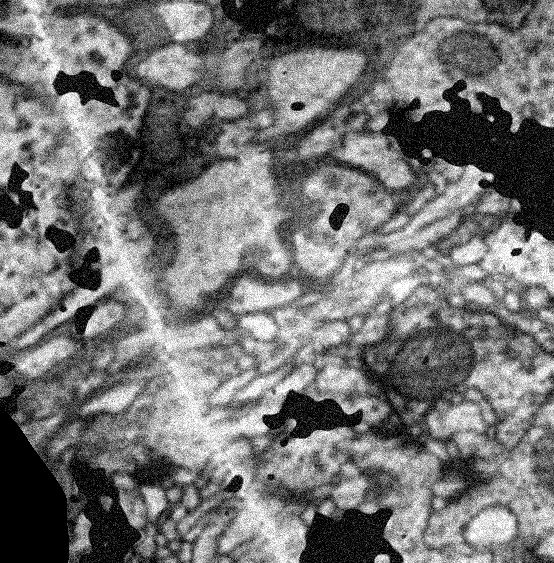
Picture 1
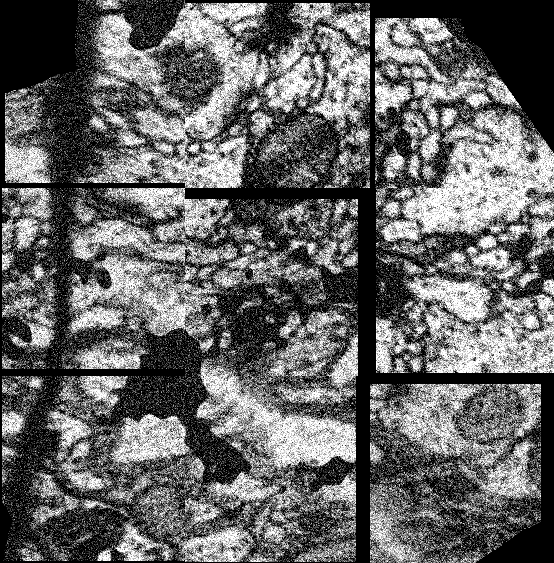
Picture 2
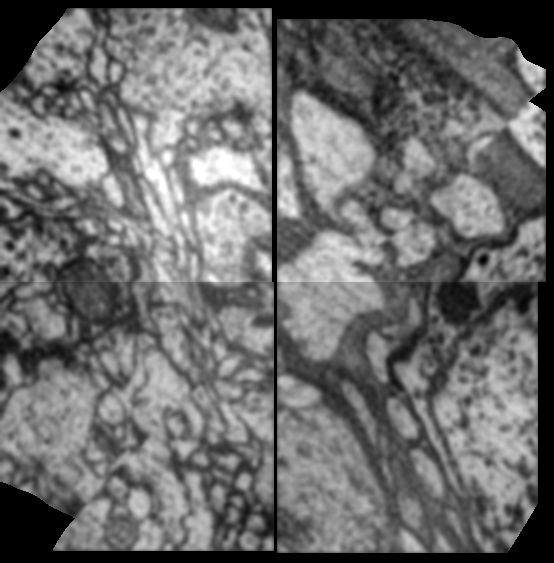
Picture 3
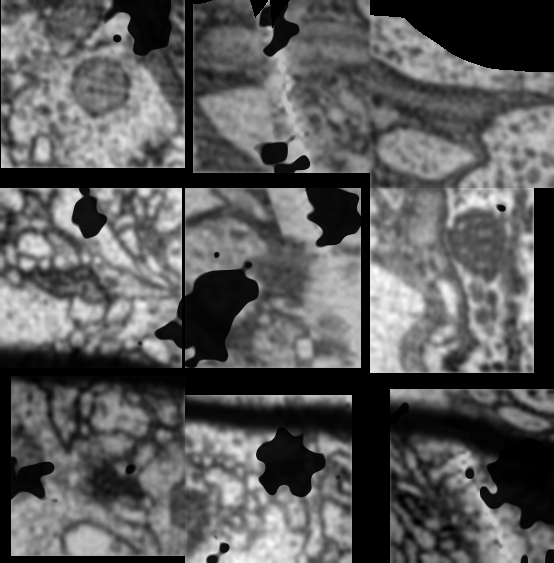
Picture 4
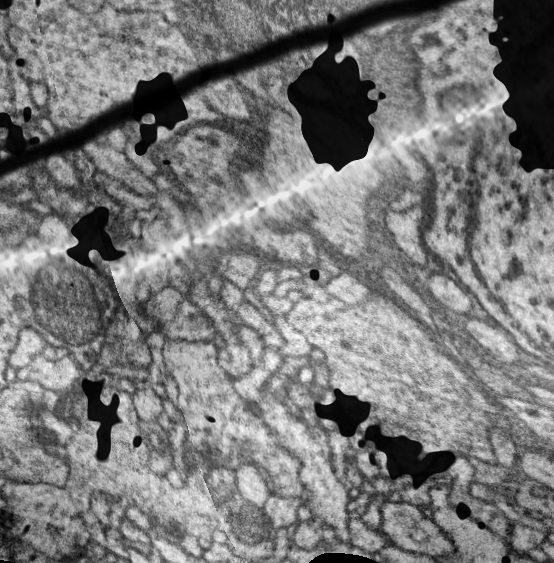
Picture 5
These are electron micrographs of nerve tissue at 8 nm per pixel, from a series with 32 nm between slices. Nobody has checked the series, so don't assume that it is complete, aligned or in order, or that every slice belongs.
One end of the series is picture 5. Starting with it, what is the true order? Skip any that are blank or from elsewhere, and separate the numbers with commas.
5, 3, 1, 2, 4

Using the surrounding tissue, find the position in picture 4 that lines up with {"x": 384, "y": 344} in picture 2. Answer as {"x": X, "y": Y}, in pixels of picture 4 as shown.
{"x": 166, "y": 208}

